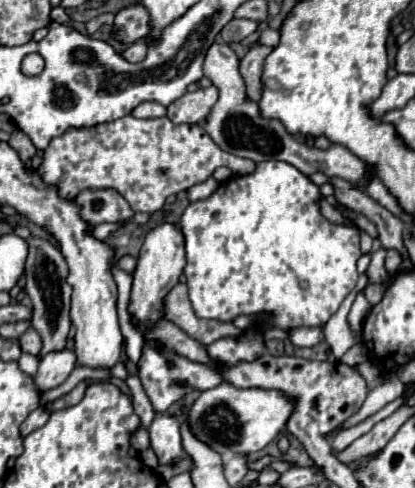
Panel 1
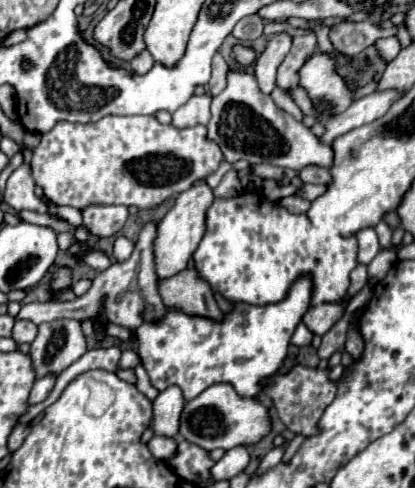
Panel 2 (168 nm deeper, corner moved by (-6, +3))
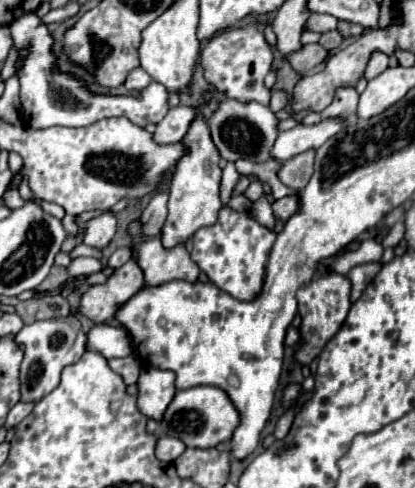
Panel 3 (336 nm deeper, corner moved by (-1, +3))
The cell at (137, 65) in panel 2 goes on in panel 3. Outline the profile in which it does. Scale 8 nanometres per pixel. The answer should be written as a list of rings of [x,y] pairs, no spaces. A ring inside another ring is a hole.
[[[137,67],[137,69],[133,69],[131,73],[129,73],[129,77],[127,77],[127,81],[125,81],[125,89],[131,93],[131,91],[143,91],[147,85],[151,83],[151,77],[141,69],[141,67]]]

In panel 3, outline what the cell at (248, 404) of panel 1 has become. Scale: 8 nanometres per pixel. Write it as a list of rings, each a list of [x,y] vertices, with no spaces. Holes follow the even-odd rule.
[[[199,385],[185,391],[177,391],[159,425],[161,425],[161,433],[181,439],[187,447],[207,449],[207,447],[215,447],[221,441],[231,439],[235,427],[239,425],[239,413],[223,389],[211,385]]]

